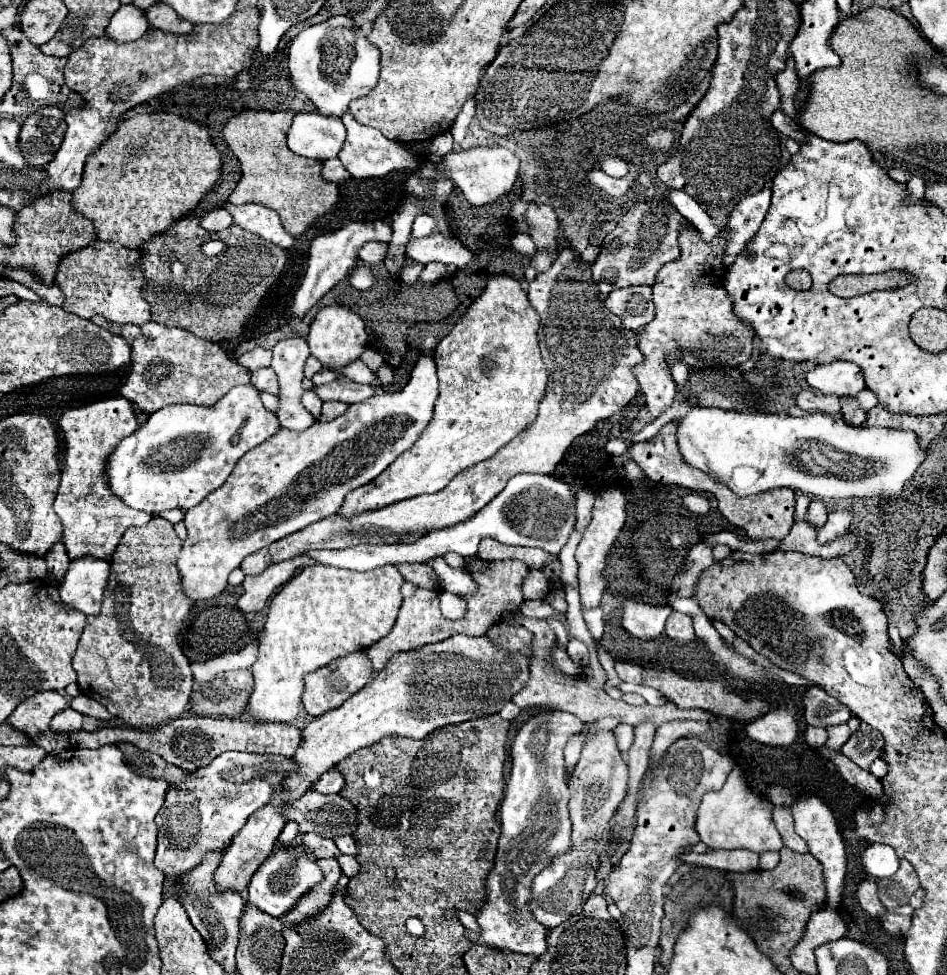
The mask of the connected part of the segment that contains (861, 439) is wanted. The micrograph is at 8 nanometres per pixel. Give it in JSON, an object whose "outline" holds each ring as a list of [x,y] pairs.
{"outline":[[[691,407],[677,421],[677,445],[679,445],[679,453],[683,455],[683,459],[691,467],[701,469],[711,479],[727,485],[733,493],[737,493],[741,497],[761,493],[767,489],[791,487],[795,491],[803,491],[805,495],[817,495],[821,499],[843,499],[843,497],[889,497],[889,499],[893,499],[901,493],[907,479],[911,479],[911,475],[915,473],[915,469],[923,463],[923,459],[927,455],[925,451],[919,449],[917,435],[911,431],[897,431],[897,429],[885,429],[885,427],[851,427],[845,421],[833,419],[831,415],[823,415],[823,413],[809,413],[803,417],[791,417],[791,415],[773,415],[773,413],[759,413],[759,411],[725,411],[725,409],[715,409],[715,407]]]}

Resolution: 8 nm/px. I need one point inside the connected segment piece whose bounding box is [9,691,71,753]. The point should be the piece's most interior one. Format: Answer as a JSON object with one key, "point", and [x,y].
{"point":[32,717]}

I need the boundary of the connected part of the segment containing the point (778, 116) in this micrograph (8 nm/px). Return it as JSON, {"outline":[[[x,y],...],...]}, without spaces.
{"outline":[[[781,109],[771,115],[771,125],[773,125],[779,133],[783,133],[783,135],[799,141],[799,143],[805,141],[805,133],[801,131],[801,127],[799,127],[791,117],[787,117]]]}

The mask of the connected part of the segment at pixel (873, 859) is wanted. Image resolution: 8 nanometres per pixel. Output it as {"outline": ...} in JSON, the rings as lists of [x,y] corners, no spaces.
{"outline":[[[873,843],[869,845],[863,855],[863,867],[867,871],[867,875],[871,877],[891,877],[895,875],[897,867],[899,867],[899,857],[895,853],[895,849],[891,845],[885,845],[885,843]]]}

